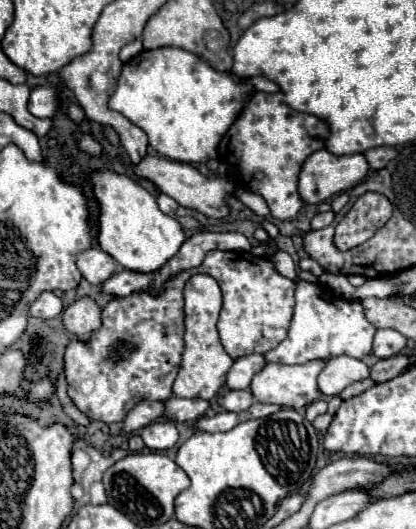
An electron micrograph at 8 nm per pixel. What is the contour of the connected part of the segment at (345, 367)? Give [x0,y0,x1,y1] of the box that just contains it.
[317,355,369,395]

